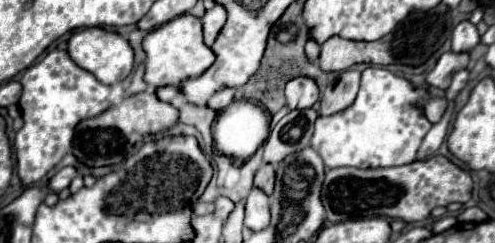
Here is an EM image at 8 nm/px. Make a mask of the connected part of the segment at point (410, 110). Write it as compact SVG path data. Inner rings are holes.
M367 67L355 103L331 117L317 117L311 147L323 157L325 167L395 167L417 159L417 149L431 129L421 109L413 103L427 99L423 89L415 89L407 79L395 77L387 69Z

